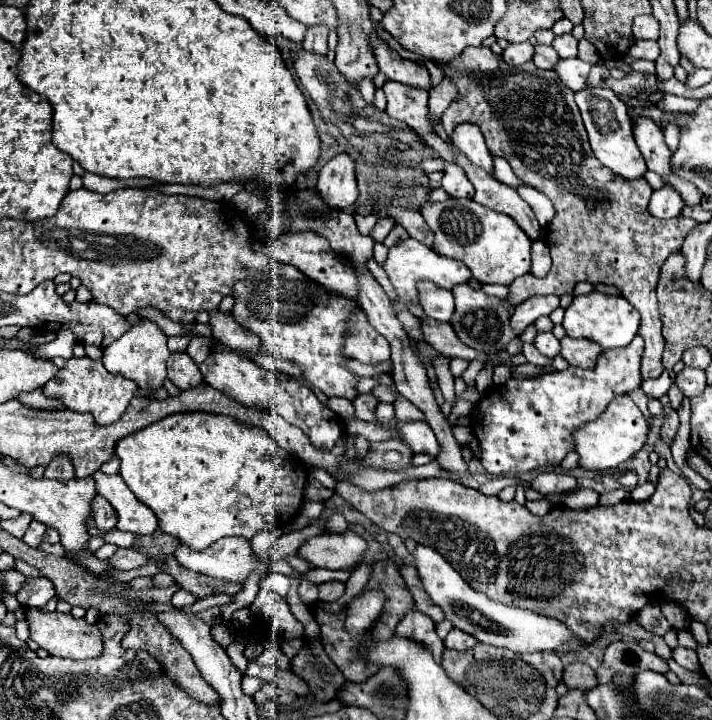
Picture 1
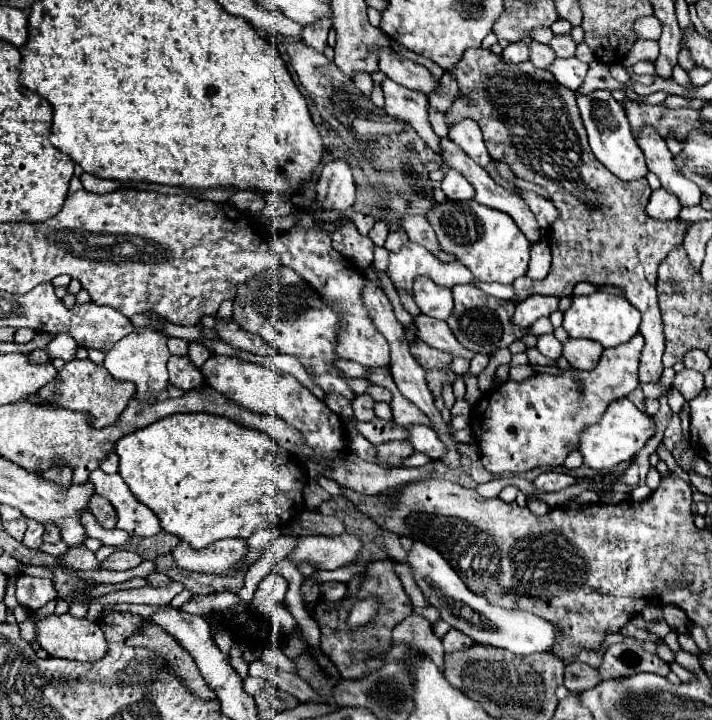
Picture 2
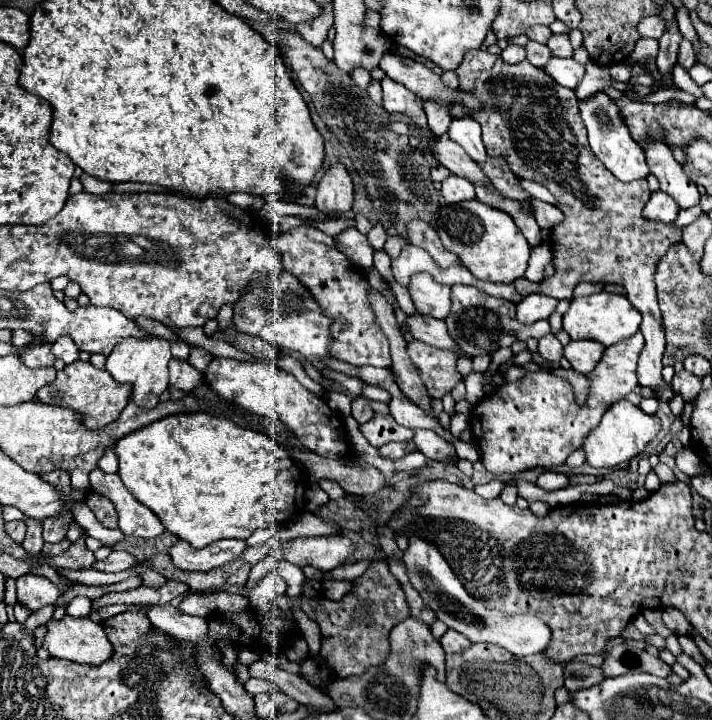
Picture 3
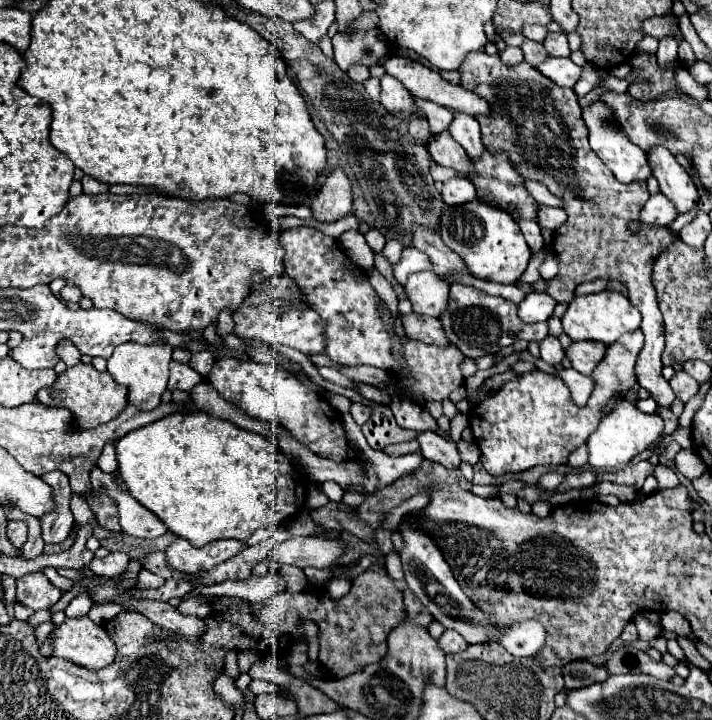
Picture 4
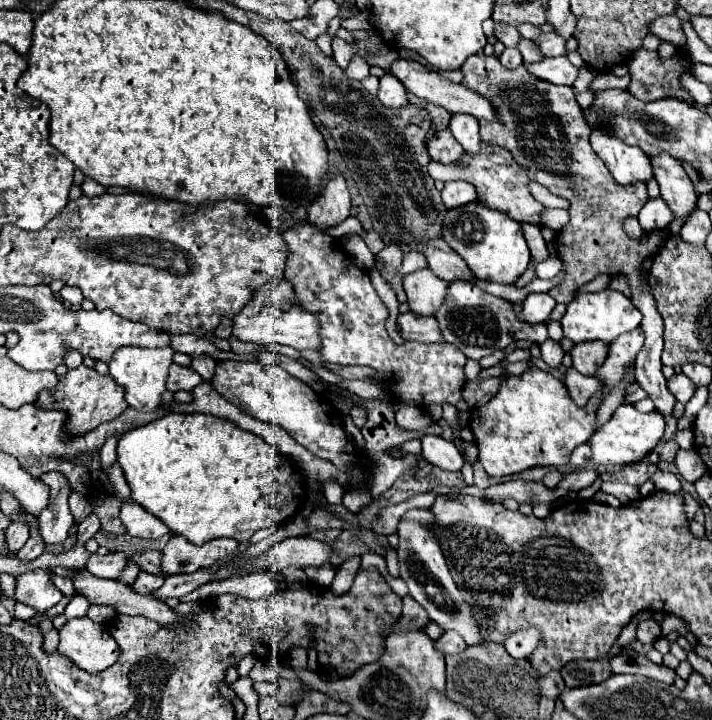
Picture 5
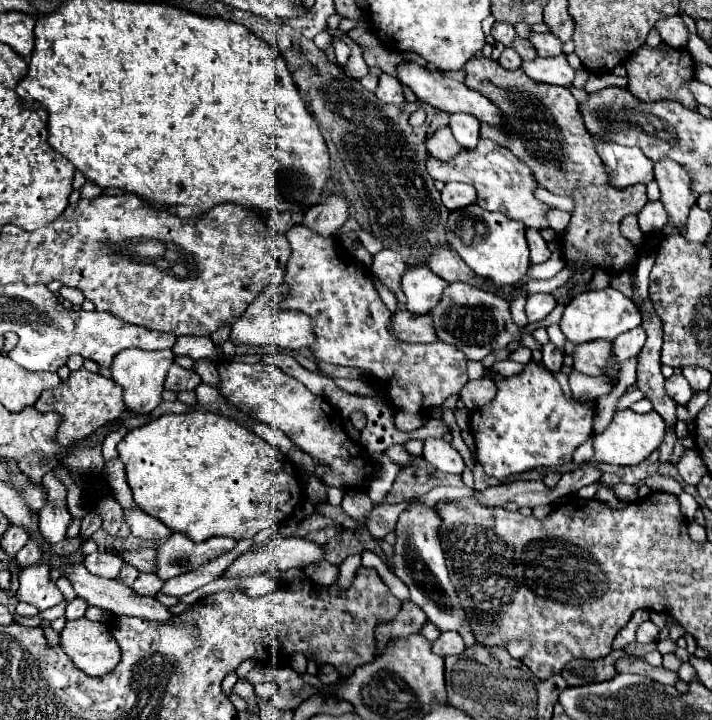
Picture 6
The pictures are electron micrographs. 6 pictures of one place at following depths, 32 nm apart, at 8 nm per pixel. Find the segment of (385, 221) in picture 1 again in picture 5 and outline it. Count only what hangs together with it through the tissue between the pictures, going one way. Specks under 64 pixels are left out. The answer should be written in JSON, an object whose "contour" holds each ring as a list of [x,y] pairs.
{"contour":[[[373,230],[364,233],[363,240],[374,255],[378,254],[385,246],[380,236]]]}

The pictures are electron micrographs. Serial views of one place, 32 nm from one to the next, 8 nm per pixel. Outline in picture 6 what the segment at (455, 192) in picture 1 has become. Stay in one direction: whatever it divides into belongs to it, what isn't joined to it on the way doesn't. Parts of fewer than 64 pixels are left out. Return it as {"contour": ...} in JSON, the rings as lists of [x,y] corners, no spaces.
{"contour":[[[448,182],[442,190],[442,202],[448,210],[464,208],[464,206],[476,202],[476,190],[464,182]]]}

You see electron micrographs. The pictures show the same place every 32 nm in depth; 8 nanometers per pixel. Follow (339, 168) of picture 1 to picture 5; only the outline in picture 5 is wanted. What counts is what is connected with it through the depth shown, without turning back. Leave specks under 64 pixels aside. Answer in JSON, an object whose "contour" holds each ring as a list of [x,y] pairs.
{"contour":[[[336,174],[332,180],[328,180],[320,196],[310,204],[308,220],[316,224],[320,230],[324,230],[348,218],[350,206],[352,204],[350,204],[350,192],[348,192],[346,178],[342,174]]]}

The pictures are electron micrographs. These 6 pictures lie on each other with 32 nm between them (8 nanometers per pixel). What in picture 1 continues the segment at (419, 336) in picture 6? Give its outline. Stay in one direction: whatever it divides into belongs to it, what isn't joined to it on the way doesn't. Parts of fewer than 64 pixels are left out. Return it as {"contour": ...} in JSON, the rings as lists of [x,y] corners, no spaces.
{"contour":[[[426,318],[422,322],[422,332],[424,332],[424,338],[430,346],[434,346],[438,352],[450,356],[450,358],[464,358],[468,362],[472,362],[474,358],[478,356],[486,356],[486,352],[480,352],[480,350],[474,350],[474,348],[468,348],[454,332],[454,328],[450,324],[444,324],[444,322],[436,322],[432,318]]]}

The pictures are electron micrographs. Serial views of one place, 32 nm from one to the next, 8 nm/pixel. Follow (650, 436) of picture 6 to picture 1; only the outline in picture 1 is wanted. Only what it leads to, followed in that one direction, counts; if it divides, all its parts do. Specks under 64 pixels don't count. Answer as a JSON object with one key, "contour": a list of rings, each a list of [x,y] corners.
{"contour":[[[620,394],[620,402],[610,402],[606,412],[600,414],[600,418],[594,422],[588,422],[574,434],[574,448],[580,456],[580,468],[584,470],[606,470],[616,468],[618,464],[632,458],[642,444],[646,442],[650,424],[642,416],[640,408],[632,402],[628,394]]]}

